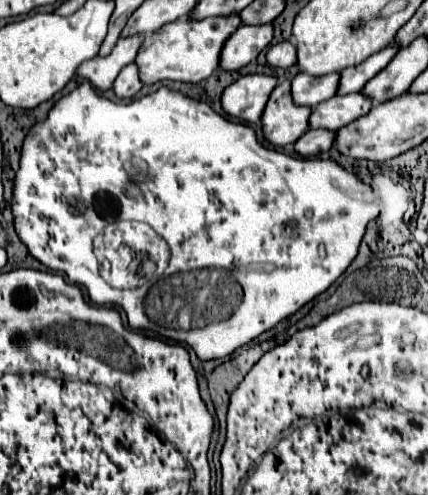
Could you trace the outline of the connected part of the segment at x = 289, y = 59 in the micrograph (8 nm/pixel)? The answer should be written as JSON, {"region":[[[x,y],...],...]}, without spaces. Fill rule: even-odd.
{"region":[[[281,41],[277,45],[273,45],[267,53],[267,63],[271,67],[283,67],[289,69],[293,65],[297,65],[297,49],[291,41]]]}

